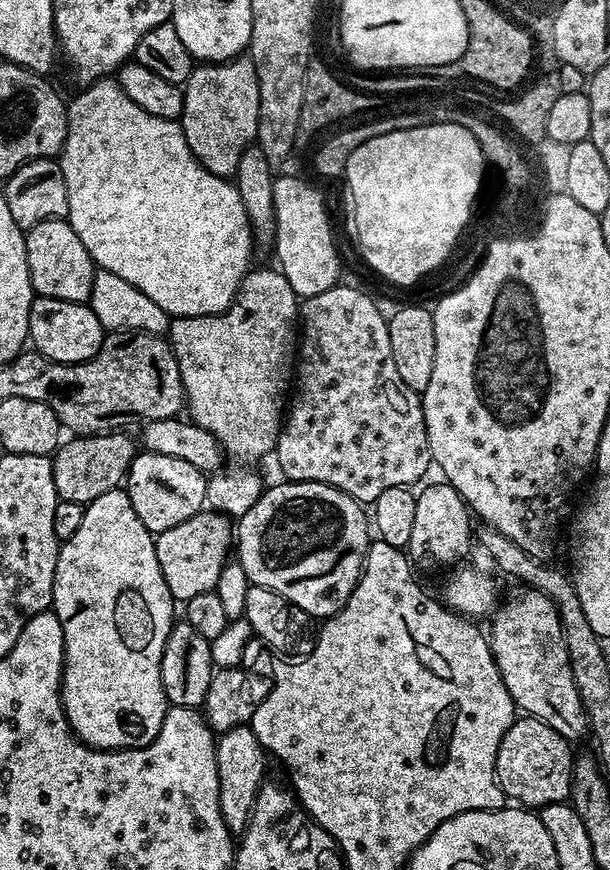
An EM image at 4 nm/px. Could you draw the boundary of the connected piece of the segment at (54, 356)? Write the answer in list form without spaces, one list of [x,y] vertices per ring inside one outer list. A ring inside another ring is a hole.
[[[36,296],[30,306],[31,347],[56,363],[86,363],[98,354],[106,331],[87,303],[66,302],[49,296]]]

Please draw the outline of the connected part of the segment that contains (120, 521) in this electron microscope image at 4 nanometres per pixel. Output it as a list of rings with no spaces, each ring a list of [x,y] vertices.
[[[127,491],[107,492],[102,494],[102,498],[94,498],[94,502],[86,505],[82,514],[82,526],[78,526],[74,538],[61,543],[60,557],[54,574],[51,607],[51,611],[56,613],[58,622],[62,622],[64,635],[64,678],[60,681],[60,700],[64,704],[64,717],[68,719],[72,733],[82,743],[89,744],[92,748],[115,750],[117,748],[141,748],[154,742],[154,738],[158,738],[162,730],[162,722],[170,707],[162,686],[162,650],[166,646],[166,638],[174,623],[172,607],[174,607],[174,601],[166,586],[166,578],[162,578],[162,570],[158,566],[153,533],[149,532],[148,527],[140,521],[138,514],[134,514],[134,506],[130,502]]]

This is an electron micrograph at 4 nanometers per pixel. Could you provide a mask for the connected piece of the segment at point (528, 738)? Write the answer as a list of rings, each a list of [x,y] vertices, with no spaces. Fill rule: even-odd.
[[[521,715],[498,746],[496,781],[509,801],[519,802],[525,809],[539,810],[547,804],[563,804],[572,794],[573,745],[546,722]]]

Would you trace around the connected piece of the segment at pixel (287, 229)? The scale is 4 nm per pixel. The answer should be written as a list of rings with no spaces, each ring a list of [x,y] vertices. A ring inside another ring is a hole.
[[[277,175],[274,179],[274,218],[275,263],[286,282],[290,282],[296,297],[307,298],[335,288],[341,279],[340,252],[332,237],[332,224],[328,221],[323,194],[300,176]]]

